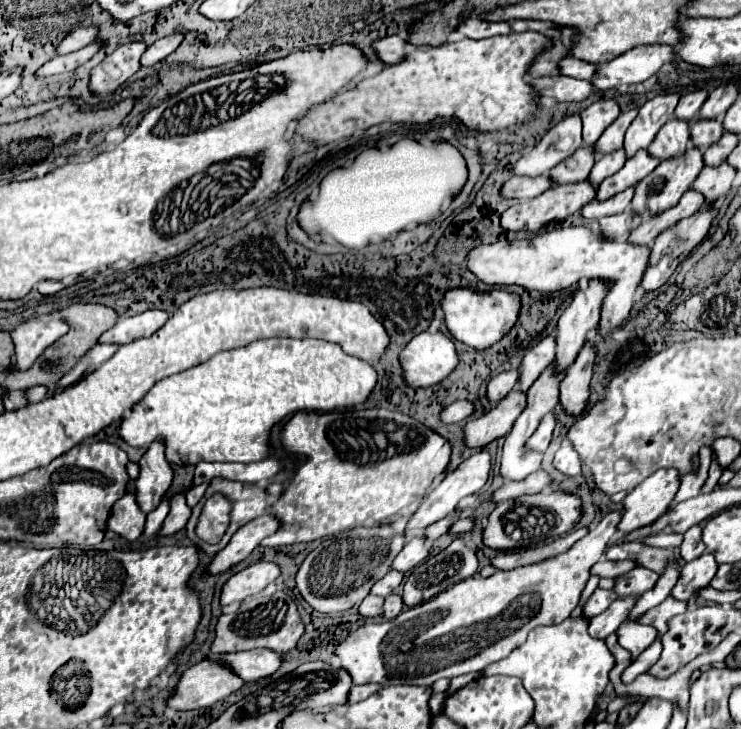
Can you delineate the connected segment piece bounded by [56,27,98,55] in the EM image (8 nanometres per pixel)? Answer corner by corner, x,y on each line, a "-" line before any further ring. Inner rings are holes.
82,27
82,29
76,29
74,33
70,33
62,45
58,45
58,53
56,55
66,55
66,53
72,53
72,51
78,51
82,47
86,47
88,43
94,41
96,37
96,27

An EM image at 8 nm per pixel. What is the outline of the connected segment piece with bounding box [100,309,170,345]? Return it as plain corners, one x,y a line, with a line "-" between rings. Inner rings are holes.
148,309
134,317
124,317
100,337
100,343
124,345
124,343
130,343
142,337
150,337
168,321
168,317
170,313
160,311
160,309

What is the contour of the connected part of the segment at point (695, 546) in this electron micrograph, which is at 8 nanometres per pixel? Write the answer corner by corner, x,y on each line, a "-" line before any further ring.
694,525
684,533
684,541
680,545
684,561
692,561
692,559
696,559
696,557
700,557
704,553
704,543
702,543
700,535
702,535
700,525

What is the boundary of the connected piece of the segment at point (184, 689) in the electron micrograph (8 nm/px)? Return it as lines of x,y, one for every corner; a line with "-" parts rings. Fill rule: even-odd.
206,659
184,671
178,691
168,699
168,707
176,711
212,707
242,685
244,681
224,661

